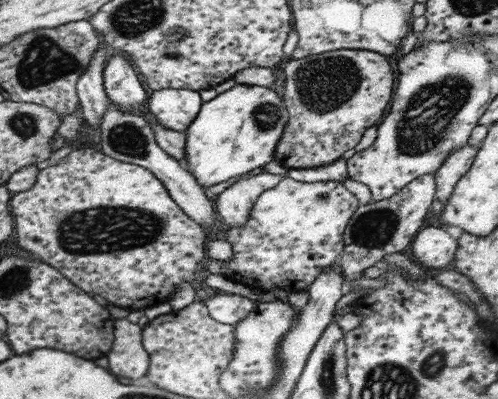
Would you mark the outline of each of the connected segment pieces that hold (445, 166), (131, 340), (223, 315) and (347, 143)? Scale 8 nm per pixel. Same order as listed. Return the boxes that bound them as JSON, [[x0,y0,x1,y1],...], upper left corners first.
[[434,145,479,203],[105,319,150,381],[206,293,254,325],[275,49,394,169]]

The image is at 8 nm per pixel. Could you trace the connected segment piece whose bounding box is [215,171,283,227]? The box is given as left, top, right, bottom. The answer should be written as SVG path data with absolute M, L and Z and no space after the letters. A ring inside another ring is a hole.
M262 171L252 176L242 176L237 182L228 186L216 198L216 212L231 227L246 224L252 206L265 190L276 186L283 176Z

